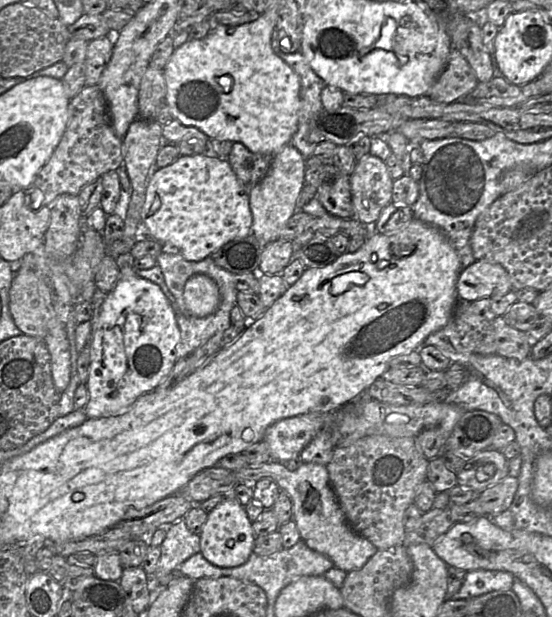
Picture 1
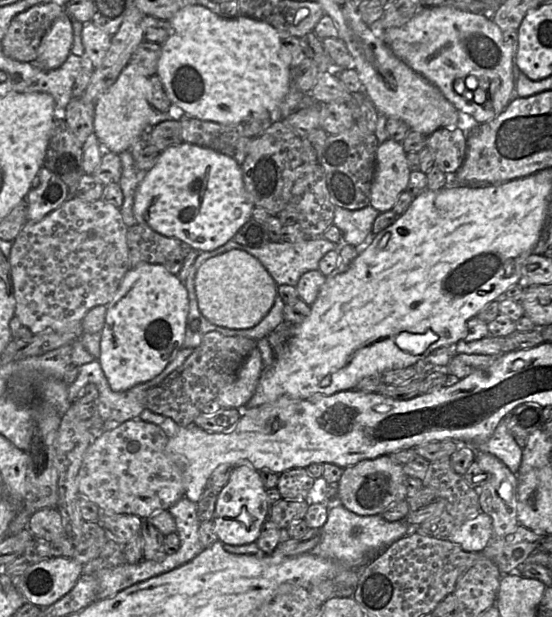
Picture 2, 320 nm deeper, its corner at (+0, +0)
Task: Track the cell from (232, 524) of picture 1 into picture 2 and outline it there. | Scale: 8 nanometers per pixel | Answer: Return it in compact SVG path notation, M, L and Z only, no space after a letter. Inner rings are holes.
M244 464L234 466L228 482L219 491L216 500L212 521L218 540L229 545L256 542L268 518L270 506L259 471Z

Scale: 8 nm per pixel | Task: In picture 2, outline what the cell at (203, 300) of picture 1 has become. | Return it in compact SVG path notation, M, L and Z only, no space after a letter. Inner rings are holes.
M240 249L209 258L195 276L201 314L212 324L230 329L247 329L257 325L272 308L277 289L278 285L261 262Z

